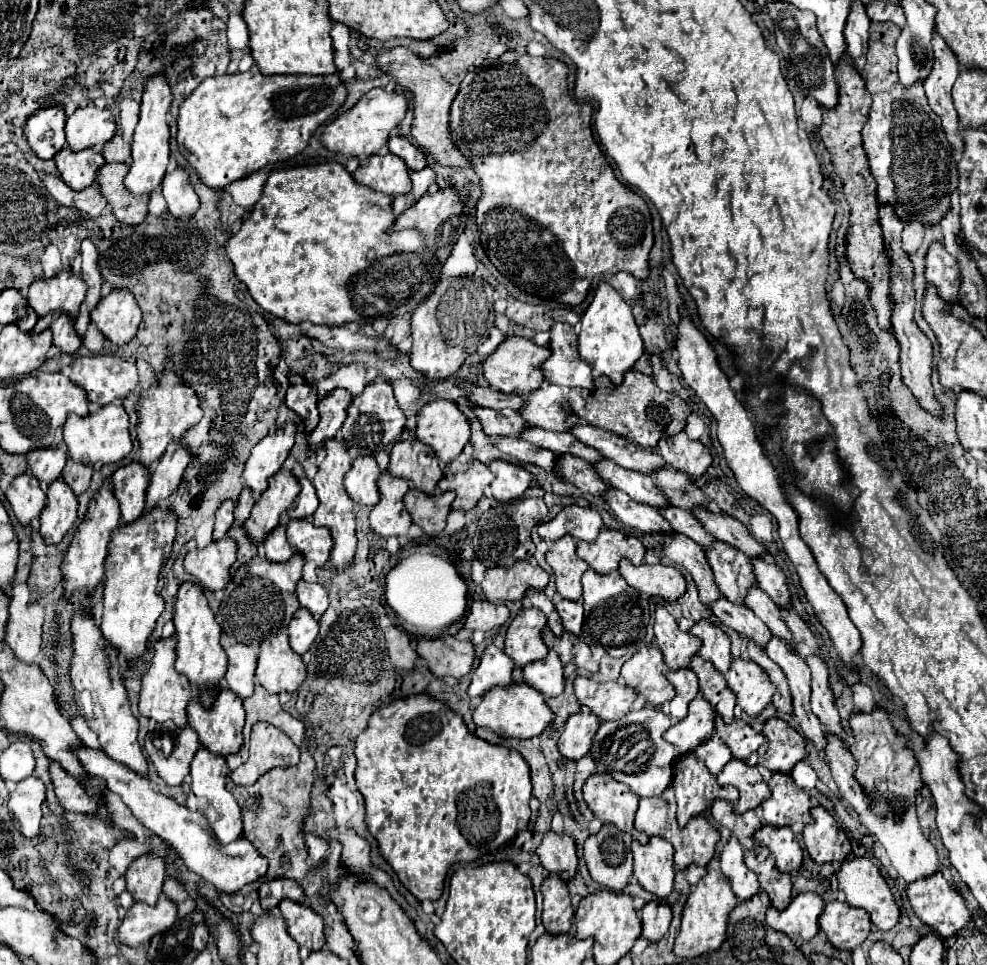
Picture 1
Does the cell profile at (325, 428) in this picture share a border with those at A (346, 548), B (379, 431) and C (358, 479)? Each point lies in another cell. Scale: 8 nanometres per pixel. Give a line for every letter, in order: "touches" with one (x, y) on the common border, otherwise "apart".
A: touches (326, 439)
B: touches (346, 415)
C: apart

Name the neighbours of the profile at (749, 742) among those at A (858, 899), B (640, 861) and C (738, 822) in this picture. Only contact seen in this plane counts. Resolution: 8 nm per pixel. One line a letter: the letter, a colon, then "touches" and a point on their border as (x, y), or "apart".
A: apart
B: apart
C: apart

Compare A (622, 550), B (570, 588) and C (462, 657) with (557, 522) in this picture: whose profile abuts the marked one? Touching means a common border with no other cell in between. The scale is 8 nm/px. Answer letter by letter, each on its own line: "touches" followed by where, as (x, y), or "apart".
A: touches (593, 540)
B: touches (564, 535)
C: apart

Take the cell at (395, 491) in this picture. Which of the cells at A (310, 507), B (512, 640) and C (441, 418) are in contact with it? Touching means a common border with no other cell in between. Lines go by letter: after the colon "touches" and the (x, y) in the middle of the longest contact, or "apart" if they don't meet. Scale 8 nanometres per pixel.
A: apart
B: apart
C: apart

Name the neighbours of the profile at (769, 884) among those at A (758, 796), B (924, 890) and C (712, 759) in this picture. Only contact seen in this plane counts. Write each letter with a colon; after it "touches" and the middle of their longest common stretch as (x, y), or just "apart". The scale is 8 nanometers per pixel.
A: apart
B: apart
C: apart

